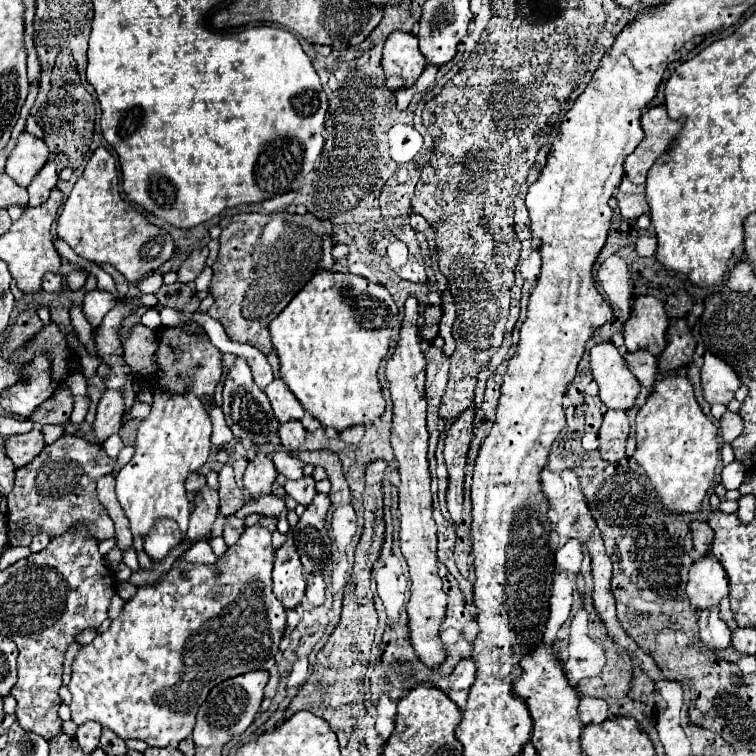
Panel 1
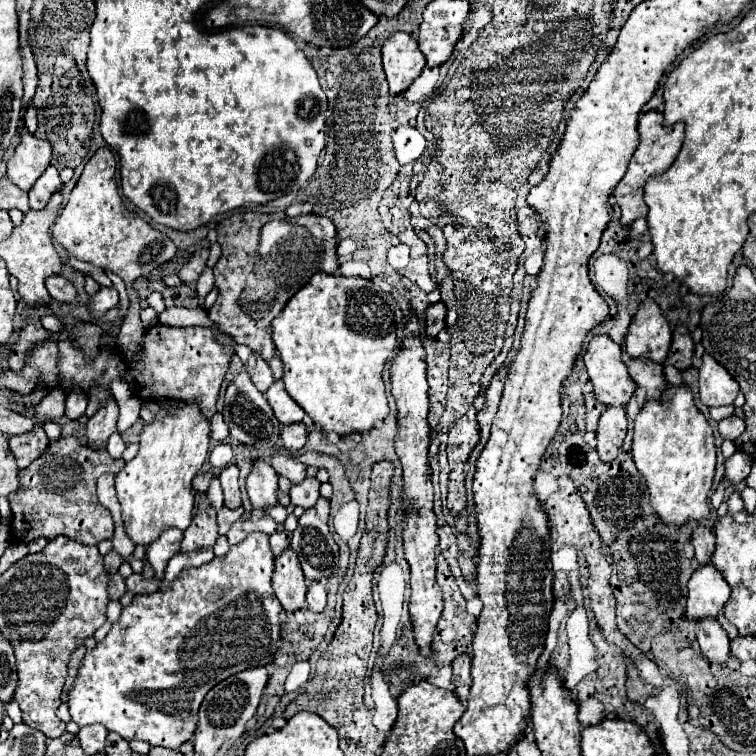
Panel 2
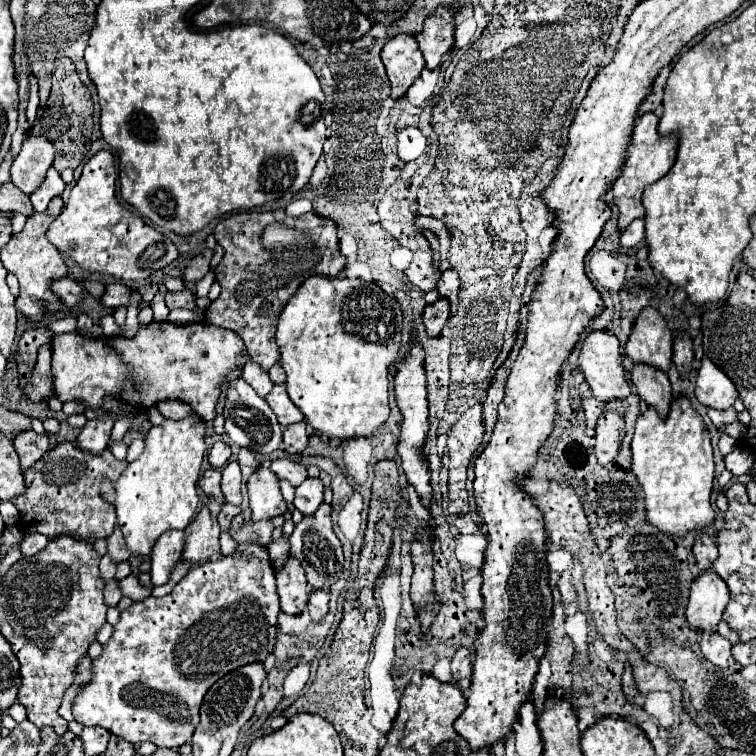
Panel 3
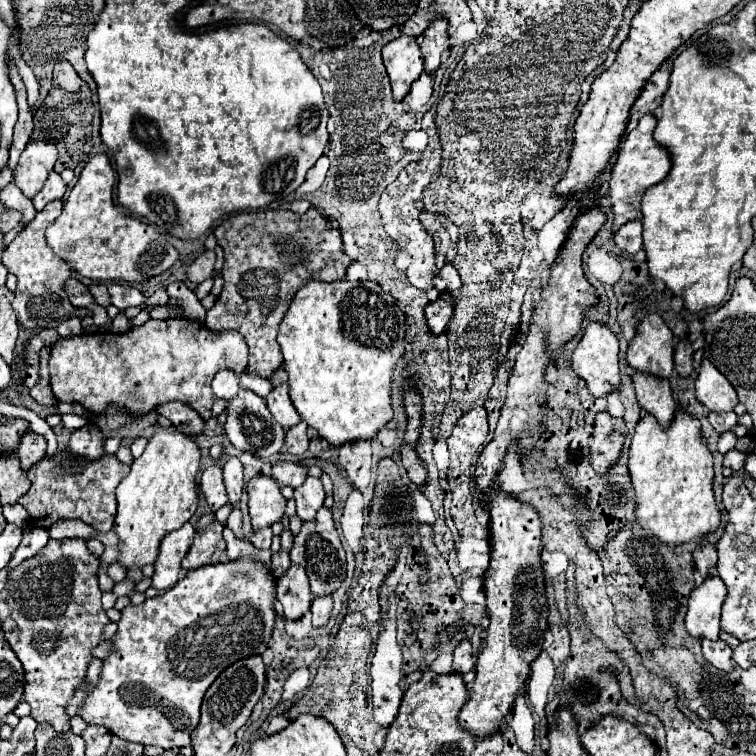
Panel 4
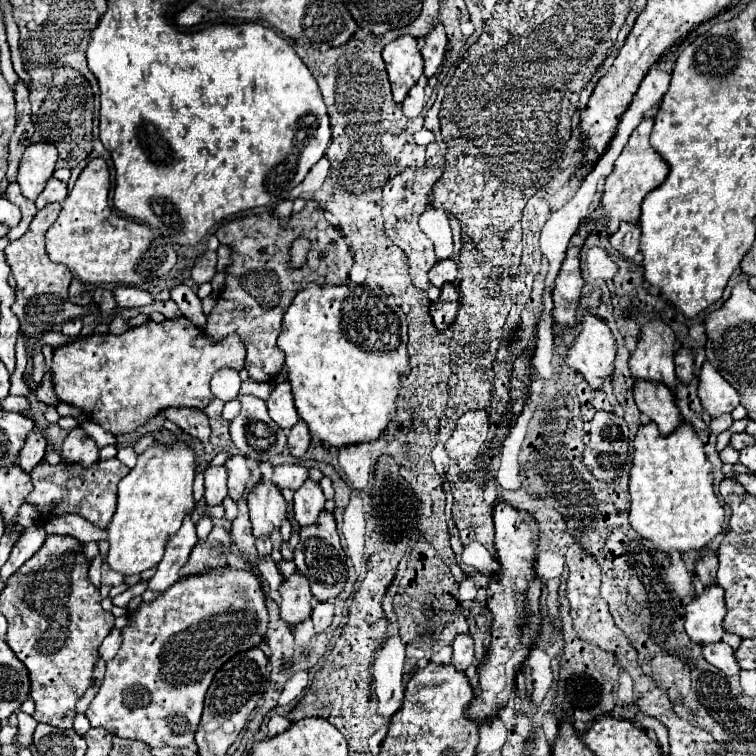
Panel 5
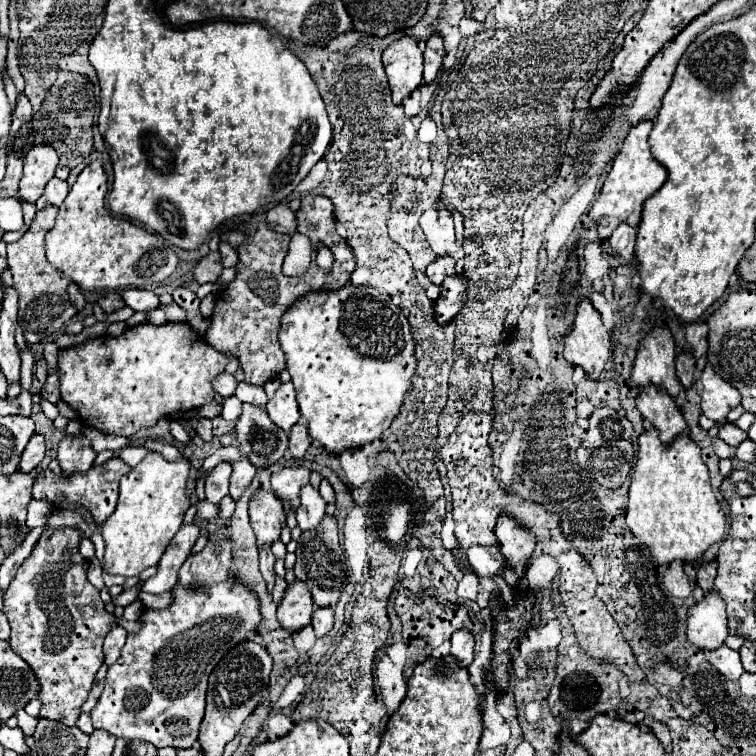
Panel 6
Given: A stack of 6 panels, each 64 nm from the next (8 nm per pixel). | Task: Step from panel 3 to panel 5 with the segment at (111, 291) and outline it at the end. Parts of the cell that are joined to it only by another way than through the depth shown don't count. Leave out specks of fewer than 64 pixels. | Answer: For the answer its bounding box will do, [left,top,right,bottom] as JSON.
[114,286,152,308]

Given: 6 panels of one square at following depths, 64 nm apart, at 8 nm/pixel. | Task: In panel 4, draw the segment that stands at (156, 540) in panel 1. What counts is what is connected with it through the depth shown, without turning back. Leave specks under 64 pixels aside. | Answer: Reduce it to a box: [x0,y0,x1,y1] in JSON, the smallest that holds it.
[152,522,194,590]

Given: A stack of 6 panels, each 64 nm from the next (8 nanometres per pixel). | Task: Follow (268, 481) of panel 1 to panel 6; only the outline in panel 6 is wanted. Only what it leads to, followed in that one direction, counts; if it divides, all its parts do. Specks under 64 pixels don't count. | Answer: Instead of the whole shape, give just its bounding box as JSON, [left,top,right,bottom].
[250,488,286,546]

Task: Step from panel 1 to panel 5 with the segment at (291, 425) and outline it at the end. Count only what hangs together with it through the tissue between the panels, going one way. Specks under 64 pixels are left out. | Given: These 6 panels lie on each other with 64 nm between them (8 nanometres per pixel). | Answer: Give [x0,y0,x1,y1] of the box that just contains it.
[288,420,310,458]

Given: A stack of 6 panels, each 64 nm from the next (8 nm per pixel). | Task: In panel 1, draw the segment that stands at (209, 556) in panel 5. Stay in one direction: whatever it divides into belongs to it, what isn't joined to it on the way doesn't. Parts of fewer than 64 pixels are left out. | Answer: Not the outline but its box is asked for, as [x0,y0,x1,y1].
[186,486,218,540]

